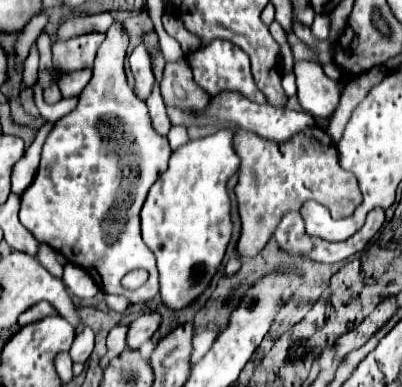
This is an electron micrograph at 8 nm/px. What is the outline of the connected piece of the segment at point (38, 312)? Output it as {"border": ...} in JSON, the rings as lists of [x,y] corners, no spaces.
{"border":[[[40,301],[40,303],[36,303],[34,307],[26,309],[26,311],[18,317],[18,325],[24,327],[24,325],[28,325],[28,323],[32,323],[32,321],[38,321],[38,319],[48,317],[50,313],[56,313],[56,309],[54,309],[48,301]]]}

